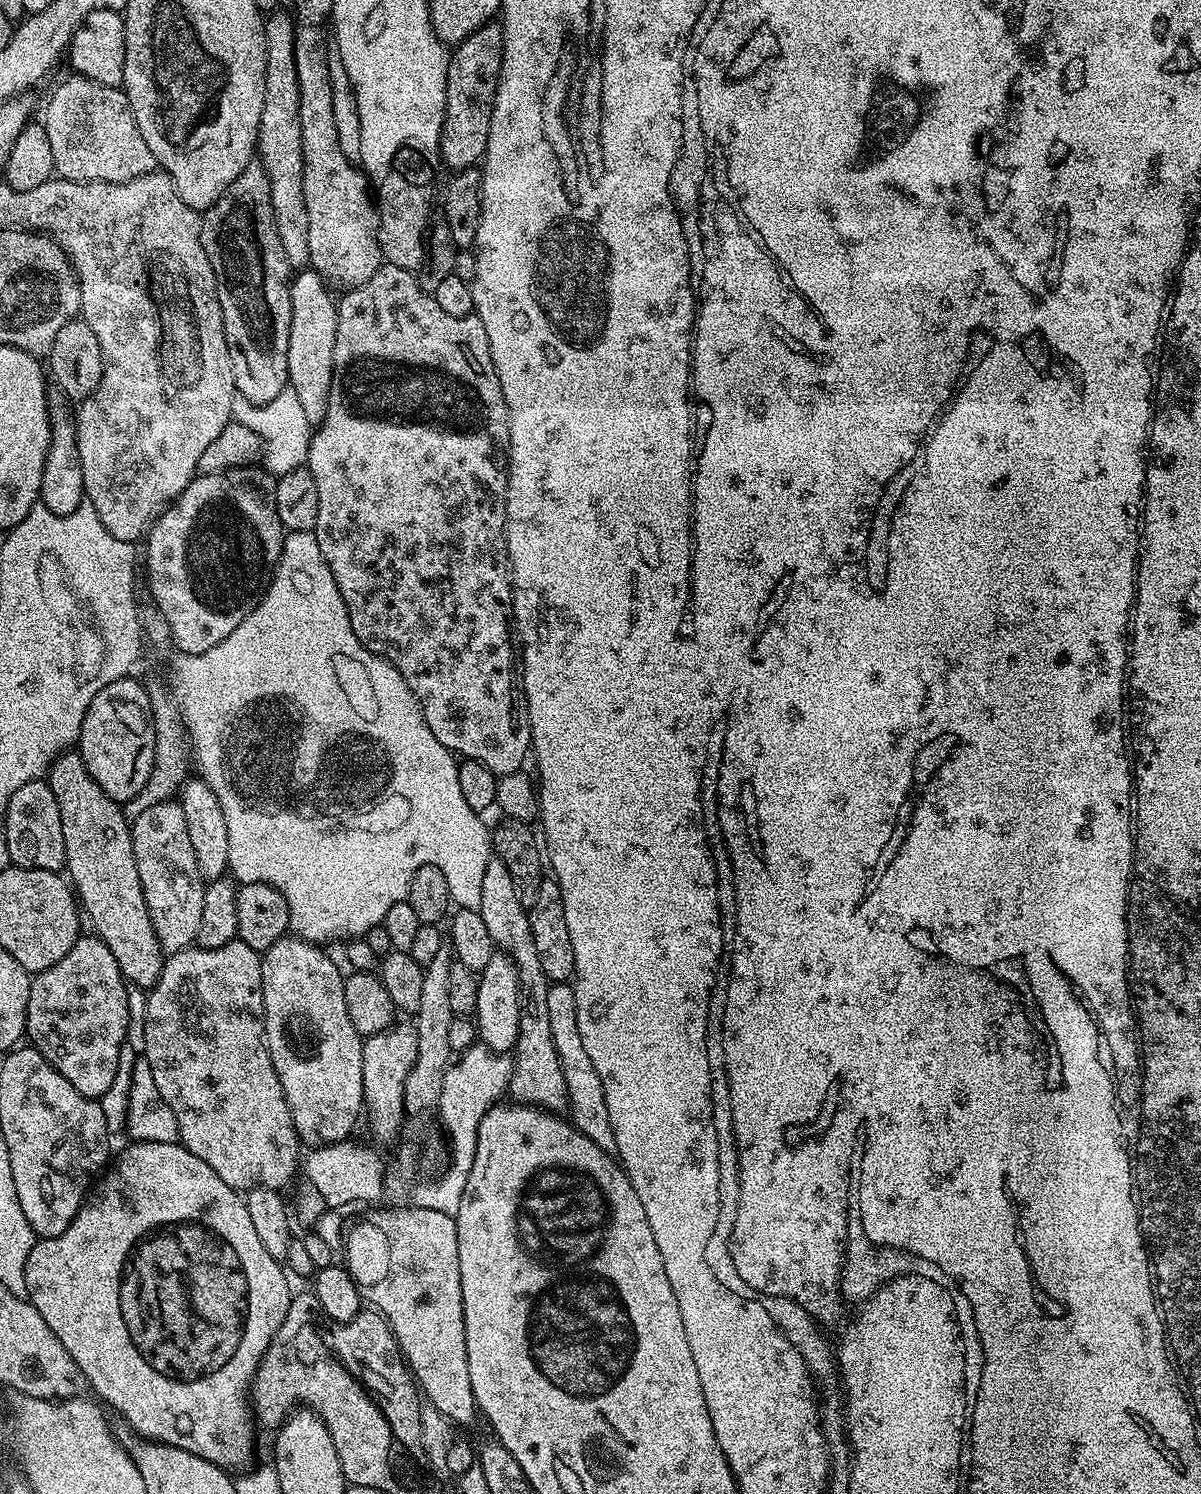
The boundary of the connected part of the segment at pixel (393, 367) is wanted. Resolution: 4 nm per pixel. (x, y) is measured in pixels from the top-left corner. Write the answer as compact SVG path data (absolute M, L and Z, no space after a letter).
M387 262L381 263L380 268L374 274L374 278L370 278L370 282L366 282L357 288L347 289L341 296L344 297L339 297L336 306L336 345L334 346L332 381L330 382L330 398L326 406L326 418L313 431L306 457L308 472L314 478L314 486L318 486L318 522L314 529L318 538L318 550L322 554L322 558L326 558L326 566L330 566L330 574L334 574L334 582L338 582L338 590L342 594L342 602L346 602L346 610L350 614L350 626L354 630L358 642L362 642L362 646L366 646L366 650L370 650L375 656L389 660L398 670L398 674L402 674L406 686L410 686L414 698L420 703L420 709L426 718L426 726L430 726L434 738L438 738L438 742L442 742L442 746L446 746L448 751L457 757L482 762L482 766L489 768L498 778L506 774L514 774L525 767L524 759L529 759L532 731L528 725L524 709L522 668L518 663L518 644L514 639L512 582L508 567L508 550L504 547L504 490L508 487L508 407L490 354L490 342L486 338L486 326L482 326L482 322L474 314L462 318L454 318L450 314L446 314L446 310L442 310L442 306L438 306L435 295L431 292L424 292L415 275L409 269L399 268Z

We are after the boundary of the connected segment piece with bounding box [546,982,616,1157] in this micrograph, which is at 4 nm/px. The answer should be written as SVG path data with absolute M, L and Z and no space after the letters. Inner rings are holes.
M556 982L551 985L546 994L546 1014L550 1018L550 1034L554 1040L554 1050L558 1050L558 1058L562 1062L562 1070L566 1078L568 1091L567 1111L576 1129L598 1150L616 1156L614 1130L610 1126L610 1114L606 1110L606 1094L602 1086L602 1078L598 1078L598 1070L594 1070L594 1062L586 1055L582 1047L582 1038L578 1034L578 1002L574 998L574 987L568 982Z

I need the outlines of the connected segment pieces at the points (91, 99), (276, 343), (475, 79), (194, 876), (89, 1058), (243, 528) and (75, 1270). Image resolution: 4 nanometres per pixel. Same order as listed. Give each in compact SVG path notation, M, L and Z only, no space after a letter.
M72 74L69 77L53 90L42 117L44 129L50 137L50 151L54 154L55 175L61 180L97 180L121 184L157 171L154 154L150 154L150 146L146 146L146 138L142 138L138 130L138 122L134 122L128 95L120 88L102 86L85 76Z
M259 162L248 164L242 170L242 174L238 174L238 178L234 178L232 185L224 191L223 198L211 208L203 213L200 222L200 237L202 238L202 246L206 250L206 258L210 258L210 266L214 270L214 278L216 279L216 293L218 294L218 302L222 310L222 322L224 323L224 333L226 334L226 342L230 350L230 362L234 370L234 378L236 379L236 391L243 399L250 401L252 404L265 404L273 398L278 398L278 394L282 394L282 390L288 387L288 347L290 346L290 314L292 307L290 306L290 269L288 267L288 259L282 250L282 234L278 234L276 223L274 222L274 210L272 209L272 200L274 198L274 190L270 190L270 178L266 174Z
M489 22L484 24L470 38L461 44L455 45L448 62L446 74L446 110L444 111L444 125L440 140L439 159L444 159L444 164L451 170L471 168L479 165L484 158L484 151L488 145L490 134L490 118L492 117L492 103L496 97L496 87L500 81L502 70L502 50L504 49L504 30L499 23Z
M175 799L158 802L135 816L130 827L134 862L138 862L138 878L142 882L142 894L158 934L158 942L168 954L193 947L198 926L202 922L206 881L200 877L182 806Z
M95 934L81 935L80 939L74 942L74 946L70 946L70 954L66 954L66 958L62 958L62 962L54 962L54 966L35 973L31 977L31 982L30 998L26 1006L26 1014L28 1015L26 1036L31 1047L38 1049L41 1057L46 1058L50 1062L50 1066L54 1066L54 1070L58 1070L58 1074L62 1074L62 1078L66 1078L66 1082L70 1082L70 1086L74 1086L74 1090L78 1090L78 1094L82 1094L91 1100L99 1100L102 1094L106 1094L106 1090L110 1090L110 1085L114 1082L114 1074L118 1074L120 1051L129 1039L128 992L130 993L130 988L124 979L124 975L118 970L118 962L114 958L114 954L110 954L110 946L106 946L106 942L102 942L99 936Z
M260 466L251 468L231 468L218 474L195 475L192 481L182 490L182 494L176 497L163 512L156 518L156 523L152 525L147 533L148 540L148 586L152 594L154 606L168 623L168 634L171 643L177 644L179 650L185 656L202 654L210 650L210 646L218 646L222 638L228 637L230 633L260 604L260 599L264 597L264 592L268 589L268 583L272 581L272 573L275 572L277 564L280 563L280 551L284 549L285 528L280 524L278 510L276 509L276 482L277 477L273 473Z
M132 1142L129 1145L116 1168L109 1167L99 1177L67 1230L57 1236L37 1239L33 1244L30 1258L26 1258L27 1300L35 1306L38 1314L42 1314L42 1318L46 1318L46 1326L58 1334L58 1342L66 1346L70 1358L74 1358L78 1370L82 1370L88 1379L89 1389L93 1393L96 1391L137 1436L190 1450L190 1454L198 1454L198 1458L206 1458L206 1462L225 1470L247 1469L253 1463L257 1432L250 1411L250 1389L260 1359L266 1354L278 1326L282 1326L282 1318L286 1318L290 1299L289 1277L281 1261L274 1259L258 1242L254 1222L250 1222L250 1214L246 1214L241 1193L226 1186L226 1182L222 1182L222 1178L218 1178L202 1158L194 1158L194 1154L179 1142Z

